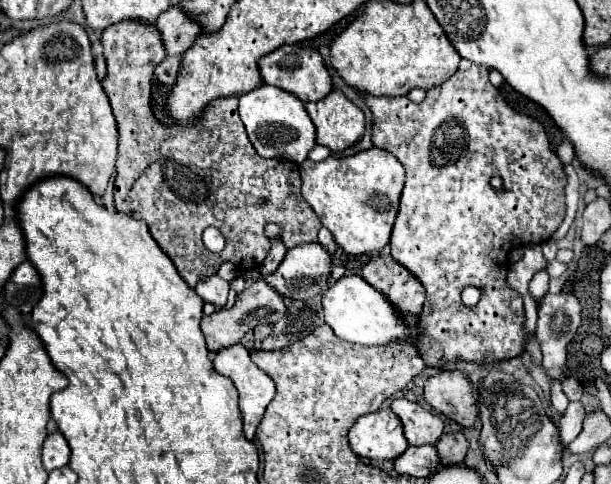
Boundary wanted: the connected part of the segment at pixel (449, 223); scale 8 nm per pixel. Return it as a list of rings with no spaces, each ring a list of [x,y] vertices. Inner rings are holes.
[[[460,60],[458,70],[454,72],[454,76],[450,76],[444,84],[434,86],[426,92],[426,98],[420,104],[414,104],[408,96],[398,96],[398,98],[376,98],[372,94],[364,94],[360,92],[360,96],[364,98],[366,106],[372,110],[372,144],[394,154],[402,166],[406,168],[406,184],[402,190],[402,198],[400,198],[400,210],[394,222],[394,230],[392,230],[392,238],[390,238],[390,256],[400,262],[406,270],[410,270],[420,284],[426,288],[426,302],[424,302],[424,312],[420,316],[420,334],[416,340],[418,352],[422,356],[422,360],[426,362],[428,368],[444,368],[446,364],[456,364],[456,362],[474,362],[474,364],[482,364],[482,366],[490,366],[494,362],[500,360],[510,360],[514,356],[520,354],[522,350],[522,342],[524,342],[524,306],[522,306],[522,296],[508,286],[506,282],[506,274],[510,268],[508,262],[508,252],[526,244],[542,244],[546,240],[550,240],[550,236],[556,232],[556,228],[562,224],[564,214],[566,214],[566,204],[564,204],[564,186],[566,186],[566,174],[564,174],[564,166],[558,160],[558,156],[550,150],[550,142],[548,136],[544,132],[544,126],[538,124],[536,120],[524,116],[524,114],[516,114],[500,96],[500,92],[490,84],[488,80],[488,68],[486,66],[476,66],[470,60]],[[492,176],[500,176],[504,186],[502,192],[494,192],[494,188],[490,186],[490,178]],[[466,286],[476,286],[482,296],[480,302],[474,308],[468,308],[462,304],[462,290]]]

